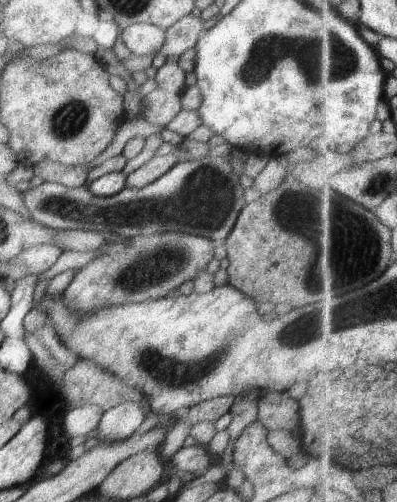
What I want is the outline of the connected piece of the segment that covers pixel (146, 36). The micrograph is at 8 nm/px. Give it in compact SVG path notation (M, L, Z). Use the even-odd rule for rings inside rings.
M140 22L121 30L121 35L126 47L135 55L156 55L164 45L165 29Z

